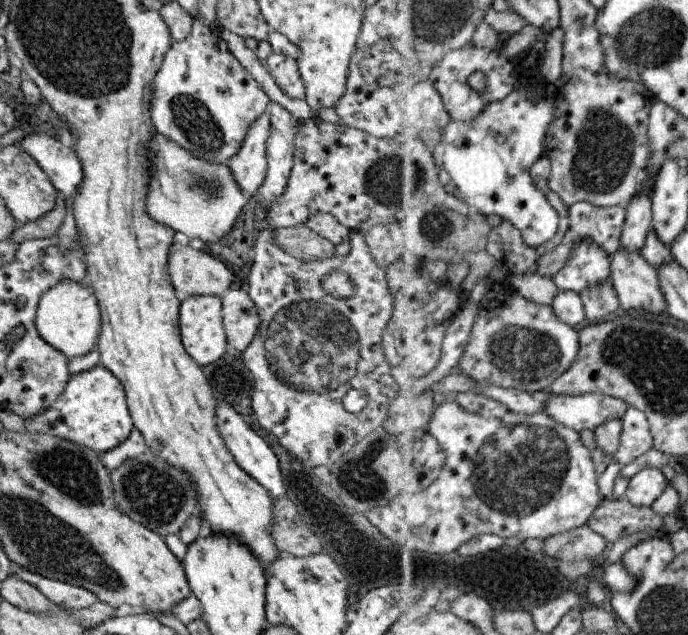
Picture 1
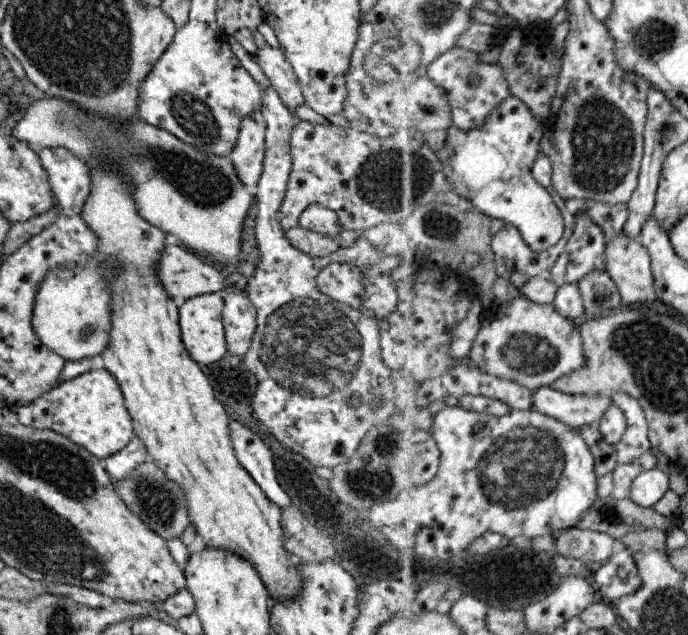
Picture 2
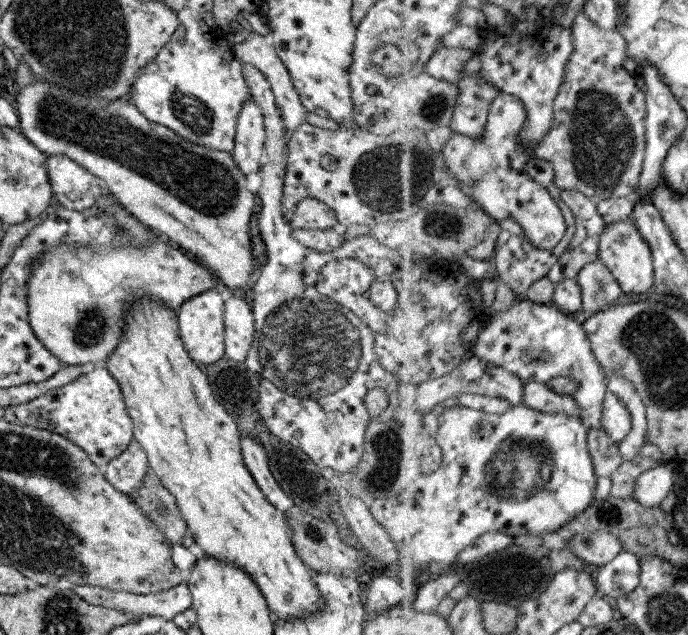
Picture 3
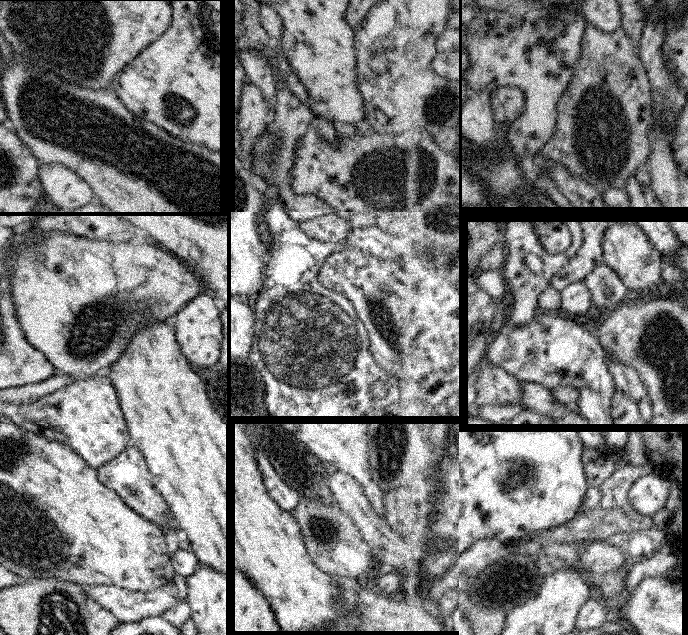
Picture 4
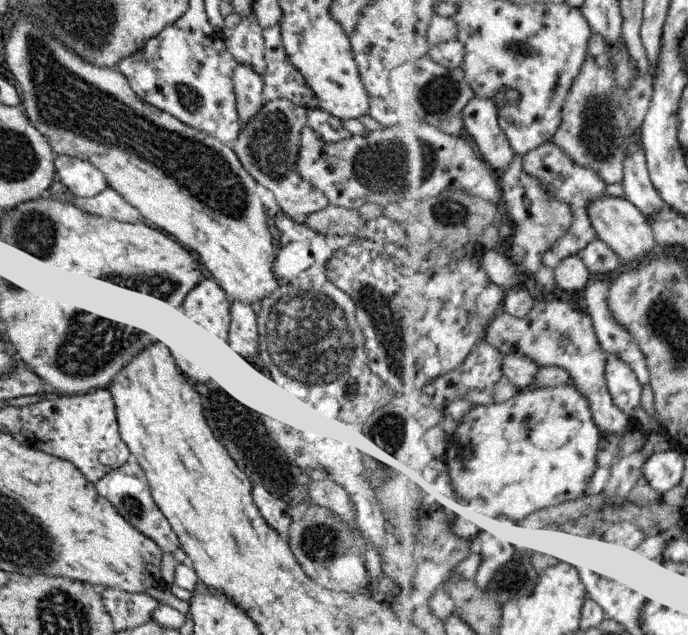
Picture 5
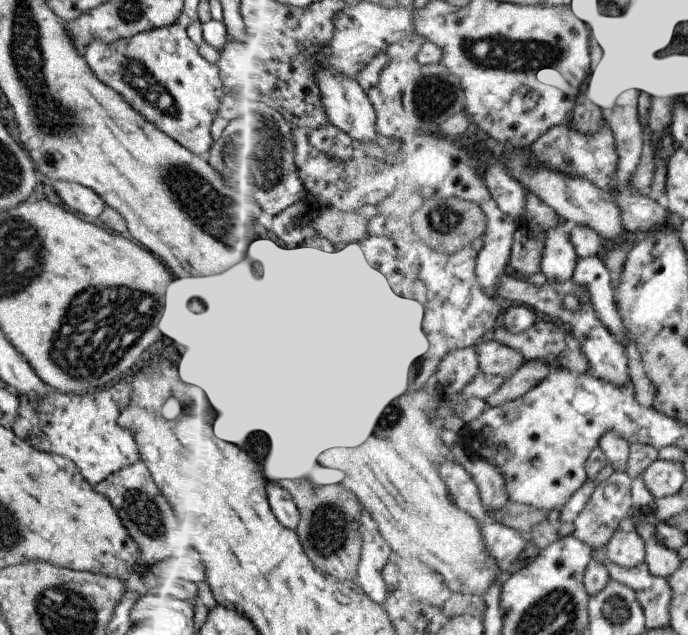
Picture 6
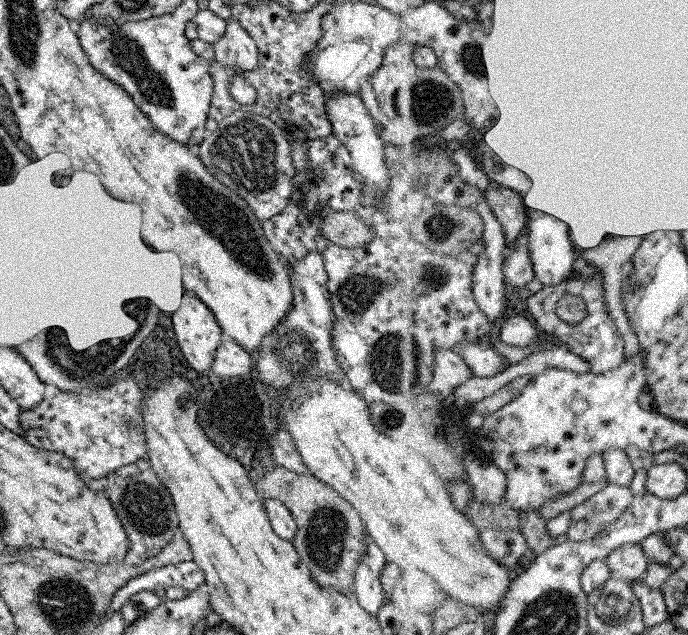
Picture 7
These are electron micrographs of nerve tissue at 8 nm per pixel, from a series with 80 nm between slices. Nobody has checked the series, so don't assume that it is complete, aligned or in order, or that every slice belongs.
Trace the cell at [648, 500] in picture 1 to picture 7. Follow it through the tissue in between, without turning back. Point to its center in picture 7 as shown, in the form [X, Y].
[668, 482]

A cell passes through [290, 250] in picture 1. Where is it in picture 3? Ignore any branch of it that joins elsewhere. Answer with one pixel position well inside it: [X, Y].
[326, 241]

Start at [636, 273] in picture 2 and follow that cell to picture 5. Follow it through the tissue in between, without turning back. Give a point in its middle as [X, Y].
[620, 224]

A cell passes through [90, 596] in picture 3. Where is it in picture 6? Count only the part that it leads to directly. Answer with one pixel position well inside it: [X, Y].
[121, 622]

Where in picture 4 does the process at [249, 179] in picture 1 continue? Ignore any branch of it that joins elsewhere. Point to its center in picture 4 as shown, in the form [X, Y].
[254, 113]

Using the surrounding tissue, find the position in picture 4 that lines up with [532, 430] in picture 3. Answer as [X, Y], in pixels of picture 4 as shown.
[526, 439]

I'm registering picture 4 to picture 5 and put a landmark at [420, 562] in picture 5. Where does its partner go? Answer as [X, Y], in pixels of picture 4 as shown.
[426, 555]

